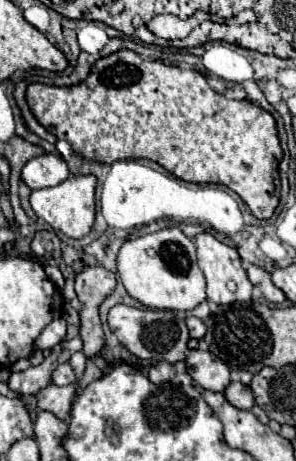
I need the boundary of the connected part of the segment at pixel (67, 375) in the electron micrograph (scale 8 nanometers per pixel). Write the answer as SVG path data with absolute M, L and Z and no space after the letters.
M69 362L59 364L59 366L55 368L55 372L53 372L53 384L57 384L57 386L73 384L75 380L77 380L77 376L75 376L75 372L73 372L73 368L71 368Z

